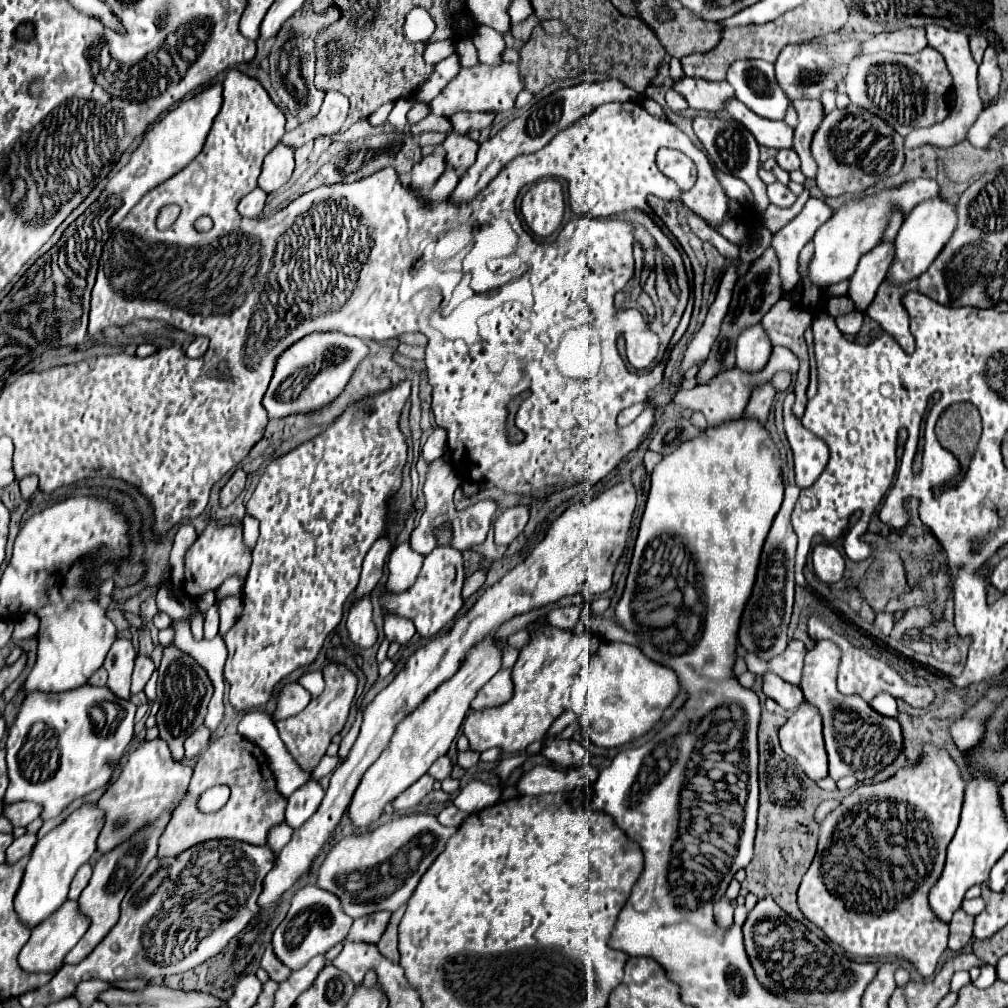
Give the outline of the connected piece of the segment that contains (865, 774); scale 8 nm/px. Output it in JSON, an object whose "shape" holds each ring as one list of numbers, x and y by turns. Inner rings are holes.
{"shape":[[818,641,812,651,806,653,802,693,804,701,814,705,824,721,824,743,828,751,828,775,840,779,854,775,858,781,872,779,884,767,888,767,902,749,902,733,896,719,878,715,858,695,842,695,836,689,836,671,840,665,840,649,834,641]]}

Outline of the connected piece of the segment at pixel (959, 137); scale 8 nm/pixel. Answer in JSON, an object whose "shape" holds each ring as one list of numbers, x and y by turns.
{"shape":[[926,25,926,39,928,39,928,45,934,47,938,53,942,53,944,59,946,59,946,65,948,65,948,69,954,77,954,99,956,101,954,101,952,115,946,121,930,127,930,129,912,131,904,141,906,149,916,149,916,147,922,147,922,145,932,145,932,147,940,147,940,149,954,147,956,143,966,139,966,129,970,129,970,125,976,121,978,113,982,111,982,99,978,97,978,83,976,83,978,65,974,63,974,59,970,55,968,37,964,35,963,31,950,31,942,29,938,25]]}

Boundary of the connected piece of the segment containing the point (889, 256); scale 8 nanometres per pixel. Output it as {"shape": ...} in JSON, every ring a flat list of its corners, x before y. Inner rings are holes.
{"shape":[[882,241,870,253,866,253,858,263,856,273,850,279,850,293,848,293,858,311,864,311,874,299,876,289,886,279,892,259,894,259,894,243]]}

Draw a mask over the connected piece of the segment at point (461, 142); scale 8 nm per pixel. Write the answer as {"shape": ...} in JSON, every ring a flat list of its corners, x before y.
{"shape":[[452,131,444,141,444,149,446,149,446,163,452,165,458,171,458,175,462,175,476,161,478,143,472,141,468,135]]}

